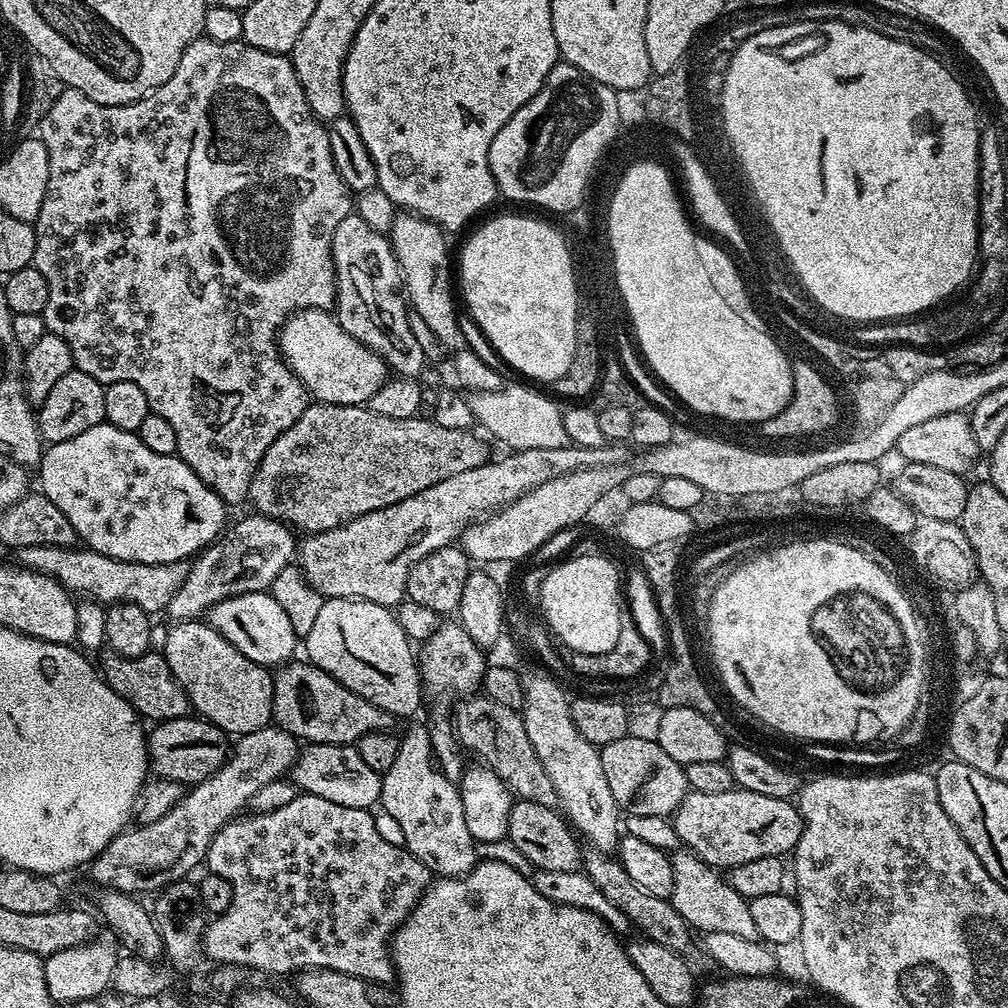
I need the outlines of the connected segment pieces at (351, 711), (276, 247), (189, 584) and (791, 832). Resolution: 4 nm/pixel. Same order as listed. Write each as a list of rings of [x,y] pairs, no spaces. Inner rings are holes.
[[[296,658],[275,669],[272,678],[272,714],[275,727],[310,744],[351,744],[371,732],[393,729],[395,717],[344,688],[333,676],[311,662]]]
[[[207,38],[195,40],[186,46],[186,50],[182,54],[182,62],[178,62],[178,70],[174,70],[174,74],[170,74],[168,81],[155,88],[153,92],[148,93],[142,99],[135,100],[133,104],[99,104],[90,98],[86,98],[86,94],[65,87],[61,96],[50,106],[49,112],[40,120],[40,141],[46,146],[46,154],[50,162],[50,178],[46,182],[46,198],[42,198],[42,210],[38,210],[38,218],[34,225],[36,229],[36,249],[34,250],[32,264],[42,274],[42,278],[46,278],[46,286],[50,286],[50,298],[46,302],[46,310],[42,313],[45,329],[58,338],[62,338],[62,342],[66,342],[66,346],[70,346],[75,371],[90,374],[90,378],[94,378],[105,386],[114,382],[134,382],[137,384],[142,390],[142,394],[146,394],[149,409],[158,413],[162,418],[166,418],[166,422],[170,422],[170,426],[174,426],[174,434],[178,438],[176,455],[190,466],[190,470],[194,470],[194,474],[220,500],[224,501],[225,505],[232,506],[232,504],[245,503],[246,497],[249,495],[252,475],[255,474],[256,467],[261,462],[263,455],[266,454],[266,450],[270,448],[280,434],[290,429],[294,422],[302,416],[302,412],[310,405],[310,397],[302,386],[302,382],[280,358],[277,340],[278,329],[289,316],[302,311],[304,308],[331,309],[333,307],[331,304],[336,300],[334,315],[336,321],[342,326],[342,330],[346,330],[346,334],[358,338],[358,342],[362,342],[367,348],[379,354],[395,375],[397,372],[400,376],[416,376],[426,367],[422,346],[418,346],[417,340],[411,334],[410,322],[408,321],[410,308],[402,295],[400,264],[396,260],[396,255],[392,252],[389,237],[376,230],[365,217],[363,220],[360,216],[348,216],[352,212],[351,198],[353,199],[353,197],[334,166],[334,160],[330,154],[330,138],[328,137],[327,127],[317,120],[310,110],[310,106],[306,102],[306,94],[298,82],[298,74],[287,55],[258,50],[254,46],[244,43],[243,39],[234,42],[214,42]]]
[[[251,515],[242,517],[233,528],[231,525],[191,561],[186,580],[178,586],[166,609],[173,621],[203,617],[222,598],[271,589],[278,570],[289,567],[291,560],[288,559],[291,556],[293,559],[298,548],[297,537],[292,537],[293,529],[280,520]]]
[[[733,787],[726,794],[689,791],[676,808],[670,823],[683,847],[717,870],[730,870],[754,858],[787,857],[804,829],[800,809],[791,799],[770,798],[745,788]]]

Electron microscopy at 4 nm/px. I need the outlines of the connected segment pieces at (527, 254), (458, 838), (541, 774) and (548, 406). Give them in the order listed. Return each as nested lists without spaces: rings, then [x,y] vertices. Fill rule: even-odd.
[[[496,216],[488,220],[468,241],[460,252],[458,288],[464,291],[468,312],[472,320],[484,331],[484,336],[496,347],[496,352],[512,368],[517,368],[532,382],[551,382],[562,378],[569,366],[570,326],[570,274],[563,256],[564,245],[555,240],[556,228],[546,226],[532,216]]]
[[[427,727],[412,728],[405,736],[401,735],[399,741],[398,755],[394,757],[394,763],[391,764],[390,770],[382,774],[379,807],[384,808],[385,814],[400,827],[401,838],[399,839],[403,847],[407,848],[410,854],[414,854],[418,862],[426,865],[429,873],[440,878],[465,876],[471,868],[476,867],[478,859],[476,857],[477,843],[472,839],[470,830],[466,830],[466,814],[462,814],[460,789],[453,781],[443,776],[434,763]]]
[[[473,694],[455,705],[451,718],[461,749],[465,753],[473,752],[481,756],[483,767],[498,774],[513,797],[538,802],[547,808],[557,807],[554,782],[550,782],[550,774],[546,774],[542,762],[538,762],[534,746],[530,746],[530,738],[526,738],[523,715],[517,709],[502,706],[483,694]]]
[[[505,383],[493,392],[473,392],[467,397],[468,408],[472,411],[473,421],[481,424],[490,435],[496,440],[501,440],[508,450],[546,450],[550,446],[562,446],[568,443],[566,428],[562,426],[562,408],[556,405],[557,401],[553,399],[547,391],[539,392],[539,387],[524,384]]]

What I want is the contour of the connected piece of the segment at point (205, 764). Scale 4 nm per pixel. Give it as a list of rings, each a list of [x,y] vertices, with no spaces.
[[[191,715],[179,716],[173,720],[162,720],[156,728],[147,733],[148,763],[157,777],[173,780],[185,786],[200,784],[210,774],[217,772],[224,765],[226,734],[209,720],[193,718]]]

